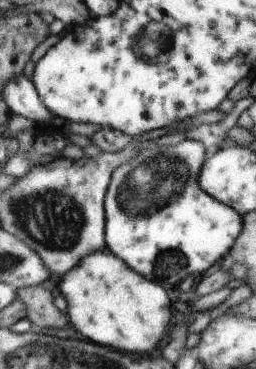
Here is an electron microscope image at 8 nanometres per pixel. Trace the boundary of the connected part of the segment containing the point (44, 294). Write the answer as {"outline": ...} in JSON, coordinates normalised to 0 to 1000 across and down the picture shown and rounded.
{"outline":[[[152,775],[82,778],[66,786],[70,810],[105,832],[105,862],[152,889],[203,886],[234,892],[266,881],[266,859],[219,827],[219,786]]]}

